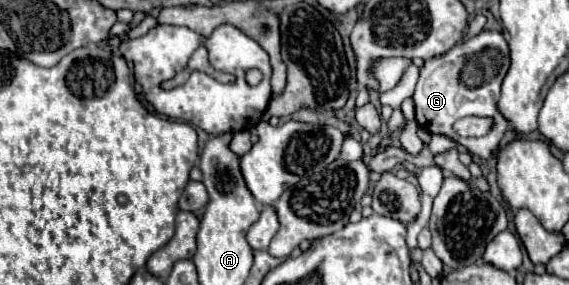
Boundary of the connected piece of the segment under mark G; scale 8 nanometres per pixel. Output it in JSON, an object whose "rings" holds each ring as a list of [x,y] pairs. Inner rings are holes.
{"rings":[[[482,30],[466,44],[456,44],[448,54],[428,60],[420,70],[420,80],[414,92],[416,122],[430,134],[444,134],[462,144],[472,156],[490,160],[496,156],[498,144],[508,130],[508,122],[498,112],[496,102],[500,96],[500,84],[508,72],[508,44],[500,32]],[[464,116],[488,116],[494,120],[492,130],[482,138],[462,138],[452,130],[452,124]]]}

